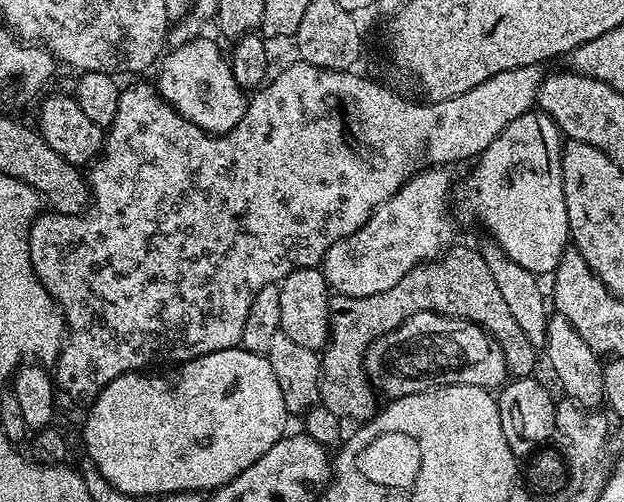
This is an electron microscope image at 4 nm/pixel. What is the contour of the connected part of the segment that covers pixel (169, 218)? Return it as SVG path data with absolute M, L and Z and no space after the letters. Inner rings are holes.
M299 60L293 61L293 66L288 66L276 79L269 81L267 84L260 86L259 89L255 91L248 98L248 107L246 112L242 116L242 120L238 120L238 124L230 132L225 134L207 134L202 128L198 128L190 120L186 120L182 117L178 111L170 103L164 101L160 97L155 85L151 81L140 82L144 80L136 80L133 86L125 85L120 91L120 99L118 100L118 110L114 116L114 120L106 127L106 133L104 136L104 149L100 151L99 158L95 162L91 163L90 169L87 171L86 177L88 180L88 188L90 191L90 205L85 213L82 214L57 214L55 212L44 212L41 213L34 221L32 221L32 226L28 230L28 255L30 256L30 264L32 265L32 271L36 273L36 278L42 284L42 288L46 288L46 292L52 298L52 301L56 303L59 311L64 316L64 324L66 327L66 337L64 339L64 344L60 348L59 354L56 355L56 361L54 363L54 369L56 369L56 374L54 372L54 382L57 387L60 386L73 398L76 402L84 402L83 404L91 403L92 399L96 397L97 394L103 390L106 384L110 384L118 376L123 374L131 374L133 372L143 371L145 368L151 367L148 366L151 362L172 362L168 364L179 364L181 362L188 362L191 358L197 358L198 356L206 356L210 352L222 352L223 350L228 350L231 346L240 346L241 340L240 337L243 334L243 329L246 328L246 316L247 313L251 311L251 304L254 300L257 293L260 291L265 291L269 289L273 284L279 283L281 278L284 278L291 270L297 270L298 268L306 268L307 266L319 267L324 261L326 252L332 247L338 240L342 240L346 236L350 236L362 228L362 224L366 222L368 217L376 211L382 203L390 198L406 182L406 180L412 178L412 175L420 173L421 170L427 170L429 168L444 168L449 164L447 162L460 162L463 158L469 158L469 160L475 160L480 157L480 153L486 148L490 148L490 144L493 142L497 136L504 131L514 120L518 120L518 116L529 113L536 106L536 90L540 86L540 81L544 79L545 71L541 69L540 66L519 66L518 68L510 68L506 72L498 72L494 76L490 76L486 80L482 80L482 84L474 84L474 88L470 88L470 92L462 92L458 96L453 98L447 98L441 102L433 102L431 100L419 100L420 102L415 102L415 100L409 100L407 104L400 104L400 112L398 112L398 124L400 124L400 144L398 148L388 148L390 154L384 156L380 148L376 148L376 176L370 176L370 186L362 186L364 182L360 182L358 186L342 186L340 190L342 192L328 192L330 186L324 186L320 182L320 176L318 176L318 156L320 156L320 150L324 146L328 148L338 148L340 146L340 138L344 142L344 146L354 152L356 156L360 156L362 160L368 160L372 164L372 158L368 156L366 148L362 146L362 142L356 138L356 134L352 134L352 126L350 126L350 111L344 110L344 104L338 104L340 100L344 98L350 98L354 92L358 92L360 88L366 88L362 84L362 80L365 75L360 72L353 72L352 70L327 70L326 68L318 68L314 64L309 62L301 62Z

